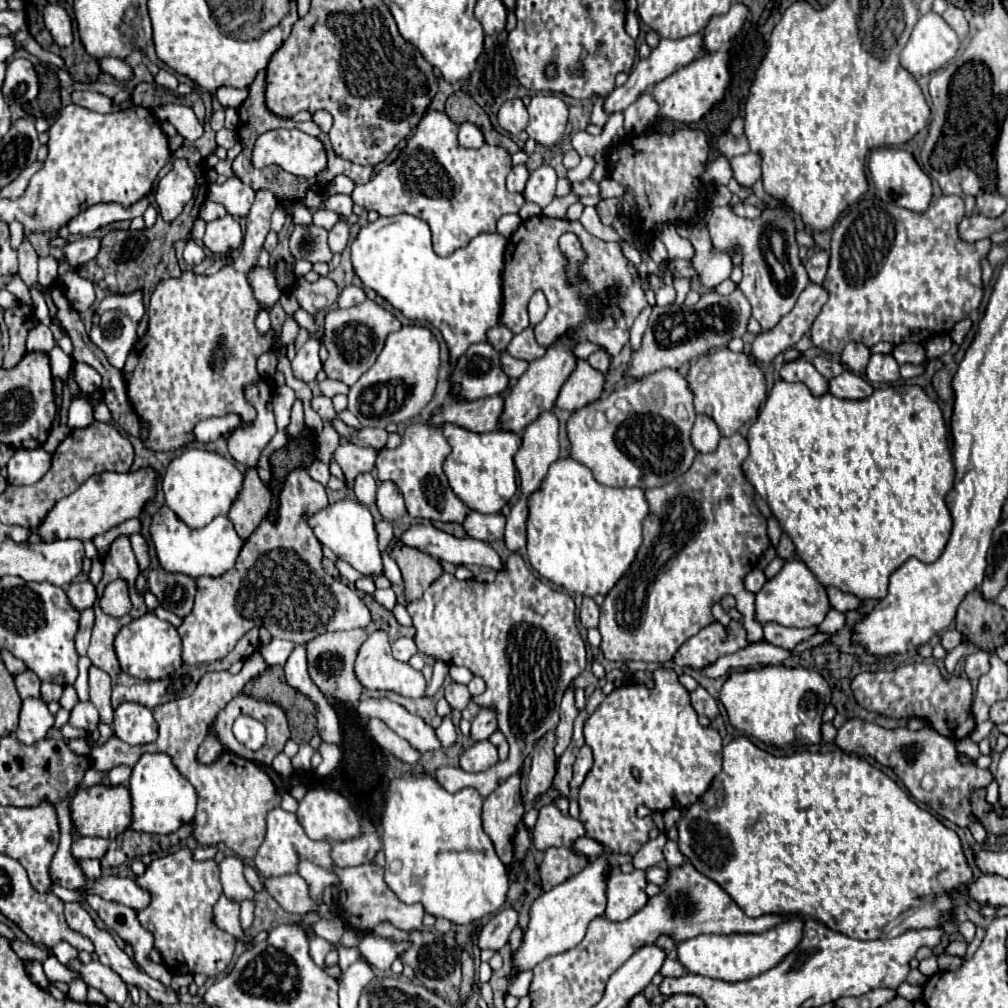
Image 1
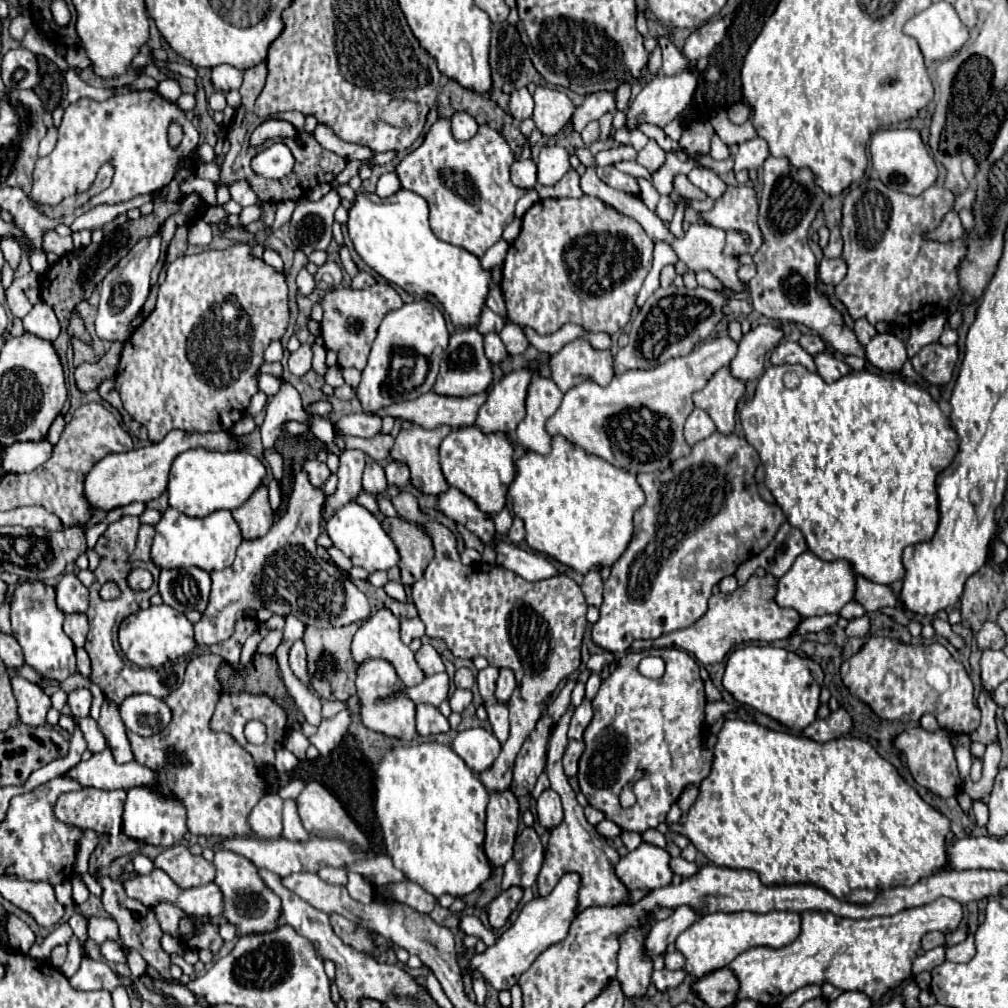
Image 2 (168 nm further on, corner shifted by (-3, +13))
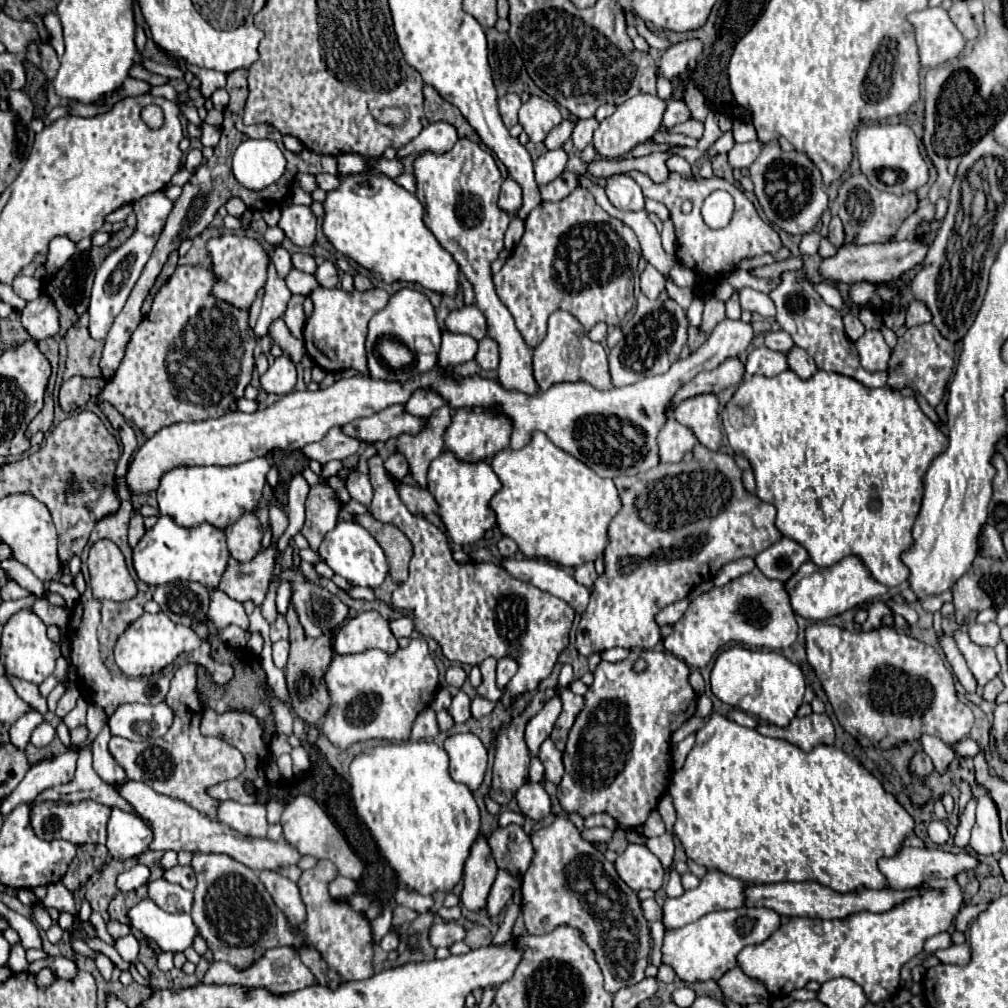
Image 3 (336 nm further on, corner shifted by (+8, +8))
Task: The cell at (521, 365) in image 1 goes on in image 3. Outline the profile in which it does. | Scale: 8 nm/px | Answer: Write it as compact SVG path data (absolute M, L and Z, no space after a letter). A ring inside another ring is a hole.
M448 330L442 332L442 346L438 354L438 364L462 364L474 360L478 354L478 342L474 338L468 338L466 334L452 334Z

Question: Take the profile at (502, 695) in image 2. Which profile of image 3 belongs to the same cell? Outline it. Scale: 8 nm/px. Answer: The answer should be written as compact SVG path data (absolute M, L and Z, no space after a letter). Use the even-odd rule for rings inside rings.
M502 658L498 662L498 668L496 668L496 684L498 684L500 690L506 688L506 684L516 674L516 670L518 670L518 666L516 666L516 662L512 658Z

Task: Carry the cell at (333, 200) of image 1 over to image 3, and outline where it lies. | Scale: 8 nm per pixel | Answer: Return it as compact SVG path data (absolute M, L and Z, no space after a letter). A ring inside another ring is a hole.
M290 204L282 208L282 216L278 226L284 230L286 238L300 246L300 248L310 248L316 238L316 216L310 210L310 206L298 206Z

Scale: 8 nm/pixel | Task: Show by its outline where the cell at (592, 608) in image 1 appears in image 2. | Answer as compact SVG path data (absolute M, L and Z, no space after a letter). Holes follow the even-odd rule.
M593 569L593 571L585 573L581 589L583 589L589 605L595 605L595 607L601 605L601 601L603 601L603 579L601 579L599 569Z

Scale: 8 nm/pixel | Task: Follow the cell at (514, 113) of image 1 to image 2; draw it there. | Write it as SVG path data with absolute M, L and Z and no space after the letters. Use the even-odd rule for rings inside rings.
M517 89L515 93L511 93L509 111L517 121L523 121L523 119L531 117L531 113L533 113L533 97L531 97L531 93L527 89Z

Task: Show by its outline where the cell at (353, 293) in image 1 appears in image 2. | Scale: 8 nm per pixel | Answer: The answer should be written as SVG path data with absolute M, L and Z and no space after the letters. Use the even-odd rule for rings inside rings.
M359 273L355 279L353 279L353 283L351 283L351 287L353 289L365 289L365 287L371 287L371 285L375 285L377 283L377 279L373 277L373 275L369 275L369 273Z

